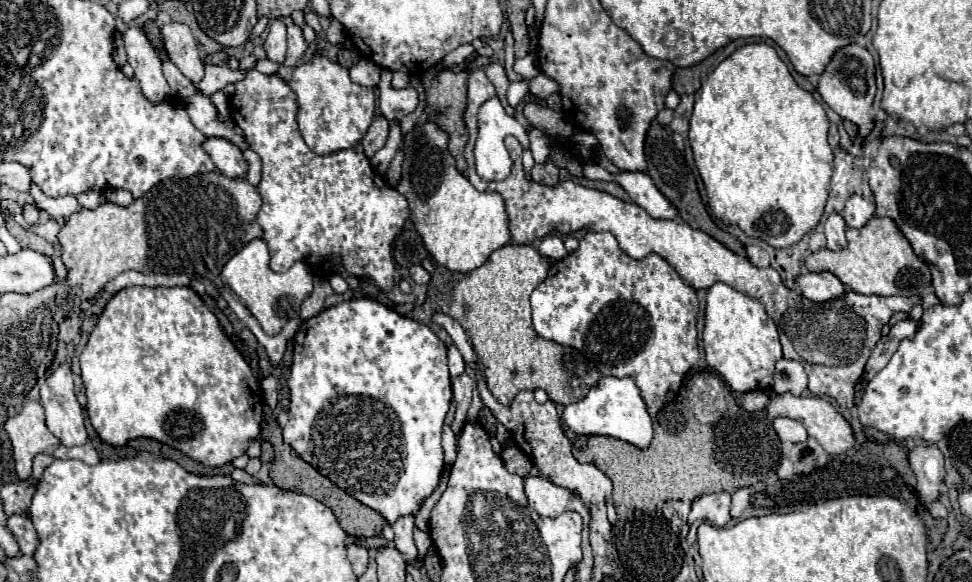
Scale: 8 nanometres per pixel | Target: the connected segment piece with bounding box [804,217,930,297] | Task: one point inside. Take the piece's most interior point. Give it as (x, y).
(878, 260)

